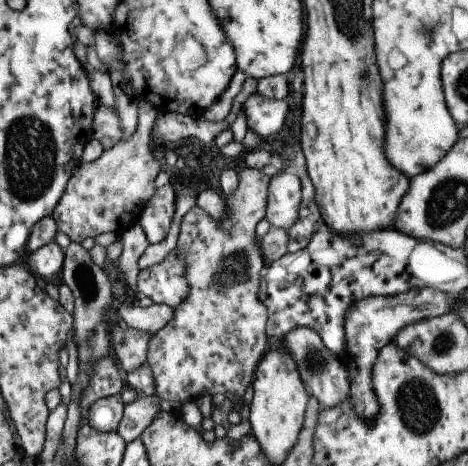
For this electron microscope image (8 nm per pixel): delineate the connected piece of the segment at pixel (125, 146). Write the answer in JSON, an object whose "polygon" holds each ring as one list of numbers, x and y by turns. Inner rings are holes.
{"polygon":[[142,100,137,104,137,123,127,141,114,143,91,162,80,162,71,173,63,195,59,197,50,217,57,230,73,243,110,232,121,237,131,226,138,225,145,205,155,193,155,177,161,167,151,154,151,127,155,125,157,109]]}

